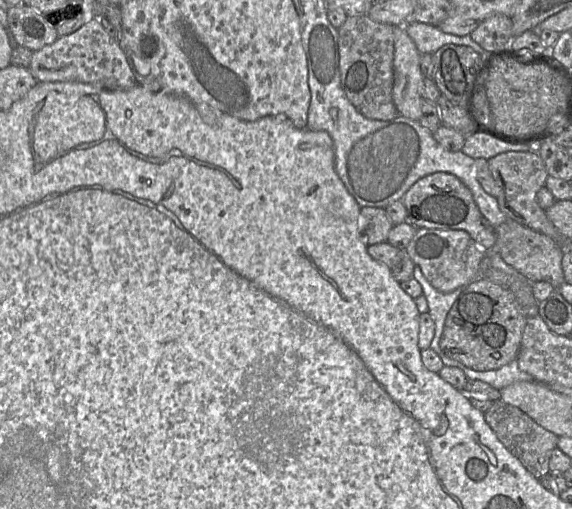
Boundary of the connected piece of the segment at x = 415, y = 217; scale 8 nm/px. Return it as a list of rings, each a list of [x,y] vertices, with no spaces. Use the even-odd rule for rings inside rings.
[[[437,172],[419,179],[404,194],[401,202],[407,210],[407,222],[416,228],[464,230],[486,253],[496,244],[495,228],[484,218],[471,191],[456,176]]]

